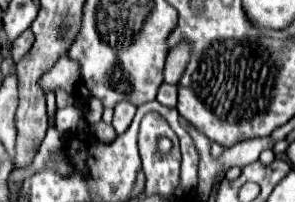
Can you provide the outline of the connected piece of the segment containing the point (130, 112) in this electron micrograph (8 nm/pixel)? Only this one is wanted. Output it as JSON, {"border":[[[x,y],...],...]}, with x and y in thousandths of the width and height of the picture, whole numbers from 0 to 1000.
{"border":[[[407,500],[393,530],[386,530],[386,589],[380,589],[380,629],[393,639],[393,658],[420,658],[447,589],[454,589],[454,559],[461,559],[461,520],[441,510],[441,500]]]}

